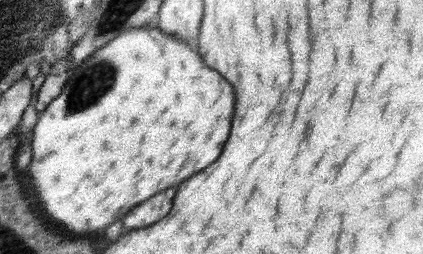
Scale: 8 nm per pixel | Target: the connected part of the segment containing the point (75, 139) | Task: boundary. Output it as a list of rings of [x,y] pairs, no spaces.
[[[156,24],[129,29],[125,33],[120,32],[107,44],[101,46],[99,50],[93,52],[93,55],[87,57],[79,67],[73,69],[71,77],[68,77],[61,93],[39,114],[32,136],[33,159],[24,173],[24,177],[27,179],[27,189],[37,194],[37,198],[41,202],[41,208],[45,210],[47,218],[51,218],[65,232],[75,234],[75,236],[95,234],[99,230],[105,230],[118,219],[122,220],[135,205],[139,205],[143,200],[155,196],[157,192],[165,190],[167,186],[179,184],[181,180],[193,176],[197,170],[201,170],[201,168],[209,166],[211,162],[215,162],[217,156],[223,150],[225,140],[229,138],[231,120],[233,120],[233,114],[235,114],[233,110],[235,110],[235,90],[233,90],[233,86],[221,76],[221,73],[205,64],[195,45],[183,41],[175,35],[169,35],[169,33],[161,31]]]

